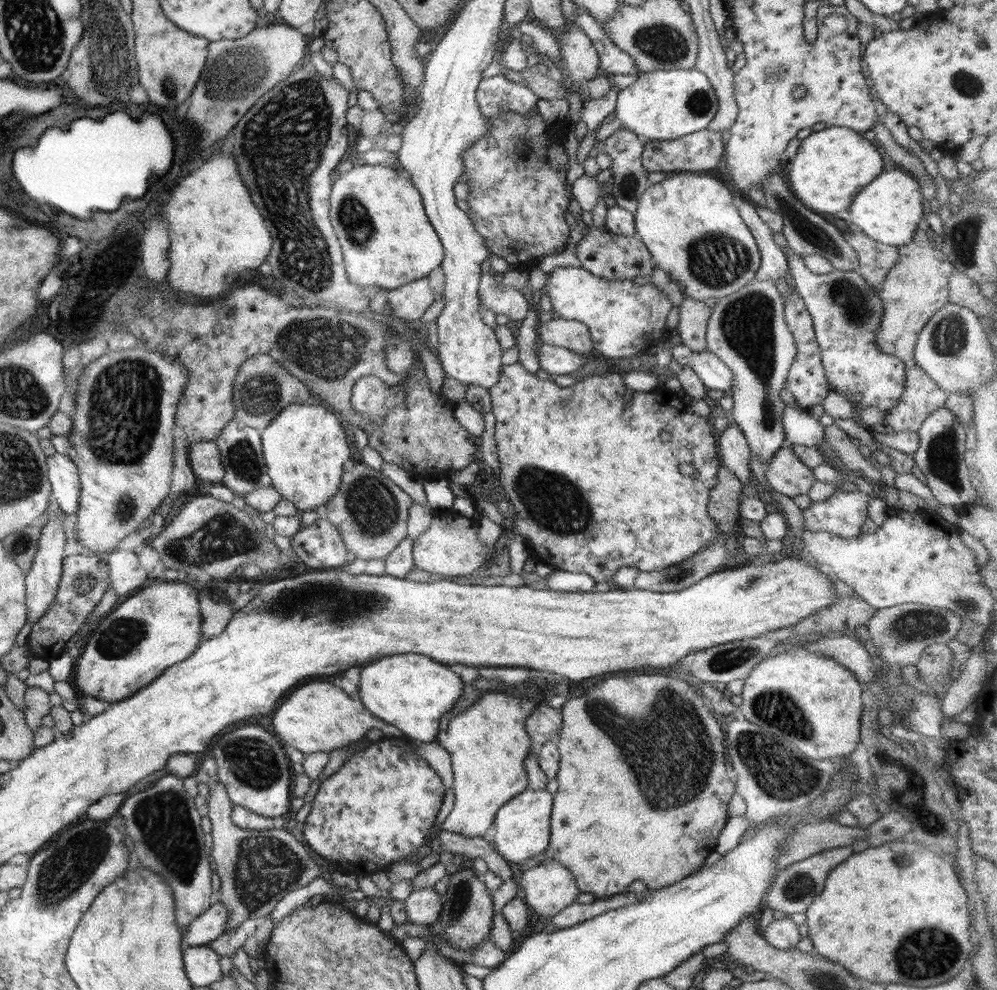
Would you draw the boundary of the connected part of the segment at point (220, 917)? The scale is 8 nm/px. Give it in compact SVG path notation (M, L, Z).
M214 899L208 910L189 924L187 932L182 932L183 946L207 945L225 932L228 910L220 901Z

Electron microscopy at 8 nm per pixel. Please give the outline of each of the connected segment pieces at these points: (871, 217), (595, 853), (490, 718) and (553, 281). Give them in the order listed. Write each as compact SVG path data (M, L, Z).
M899 167L888 170L884 168L883 172L854 198L848 210L851 214L850 226L880 244L897 247L909 244L919 229L918 223L925 216L920 186L920 183Z
M636 674L606 678L592 690L588 690L584 696L568 700L561 708L563 725L555 740L560 755L556 776L559 787L553 794L551 833L545 852L548 858L561 862L574 875L581 893L592 893L598 899L609 899L614 895L626 894L630 884L636 880L641 880L648 889L655 891L696 872L705 864L705 858L715 851L720 831L729 819L728 801L735 792L734 782L728 778L726 772L726 746L722 728L716 721L717 716L704 706L703 697L684 680L660 674Z
M483 692L467 710L449 720L447 730L439 731L435 742L449 752L453 771L454 806L441 824L444 831L463 834L470 838L482 837L492 831L497 810L511 798L528 789L524 761L533 749L531 738L525 729L525 720L536 708L535 701L518 698L508 692Z
M563 266L547 274L545 286L554 316L585 324L594 340L593 348L607 358L628 358L646 352L650 341L668 337L666 316L673 305L652 282L636 285L634 279L606 280L582 266Z

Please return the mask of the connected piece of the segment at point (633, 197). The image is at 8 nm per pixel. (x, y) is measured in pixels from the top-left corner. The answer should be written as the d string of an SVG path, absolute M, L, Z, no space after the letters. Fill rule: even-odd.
M626 127L611 134L601 145L601 151L612 159L612 196L617 206L633 216L639 199L651 184L641 162L643 148L638 135Z

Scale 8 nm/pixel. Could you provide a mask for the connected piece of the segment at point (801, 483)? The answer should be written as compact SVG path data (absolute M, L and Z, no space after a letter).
M792 450L776 451L765 467L769 486L786 496L808 494L808 490L816 481L813 469L800 462Z

